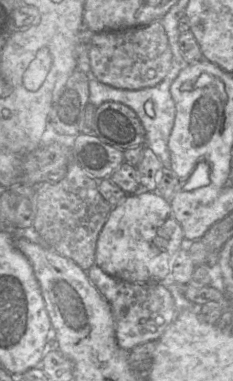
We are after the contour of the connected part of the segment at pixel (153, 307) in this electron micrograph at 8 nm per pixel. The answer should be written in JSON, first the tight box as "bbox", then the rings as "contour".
{"bbox":[87,265,176,352],"contour":[[[96,265],[87,271],[87,276],[110,305],[114,317],[116,342],[126,352],[139,344],[157,341],[176,317],[174,299],[161,283],[123,281],[108,275]]]}

